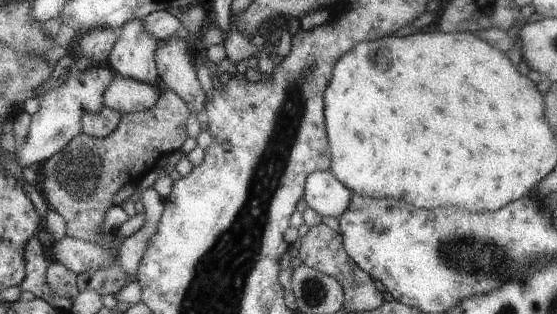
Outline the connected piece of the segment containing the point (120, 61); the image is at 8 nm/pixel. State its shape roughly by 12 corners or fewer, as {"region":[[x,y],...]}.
{"region":[[141,21],[117,29],[105,64],[161,89],[154,61],[159,42]]}

